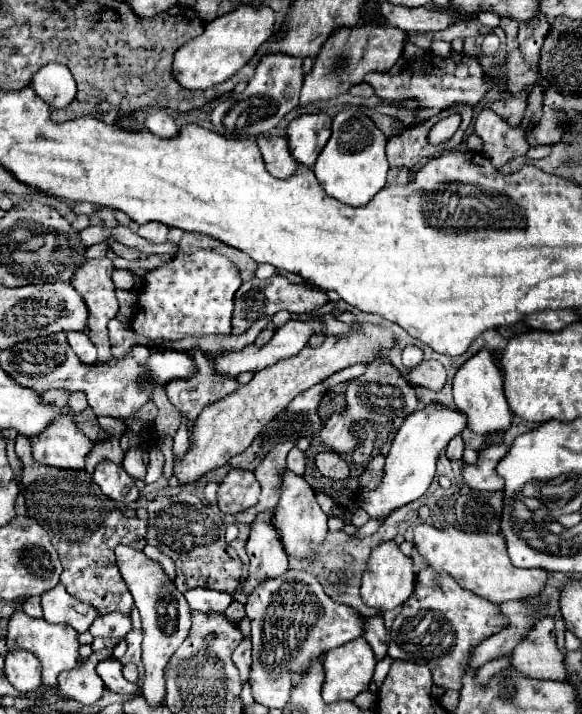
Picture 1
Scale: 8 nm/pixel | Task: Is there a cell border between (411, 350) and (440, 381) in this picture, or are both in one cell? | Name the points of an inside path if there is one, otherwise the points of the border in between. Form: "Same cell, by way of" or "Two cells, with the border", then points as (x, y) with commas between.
Two cells, with the border (409, 370), (418, 367), (418, 365), (420, 363), (423, 363), (424, 360)

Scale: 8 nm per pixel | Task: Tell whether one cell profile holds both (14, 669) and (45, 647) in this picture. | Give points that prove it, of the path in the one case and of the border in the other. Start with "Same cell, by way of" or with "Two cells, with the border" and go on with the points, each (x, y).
Two cells, with the border (17, 650), (23, 649), (29, 651), (39, 659), (39, 662), (41, 663), (42, 676), (41, 686)

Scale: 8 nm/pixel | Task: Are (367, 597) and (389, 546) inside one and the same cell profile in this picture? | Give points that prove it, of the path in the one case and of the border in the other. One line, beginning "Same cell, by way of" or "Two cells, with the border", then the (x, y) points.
Same cell, by way of (370, 582)

